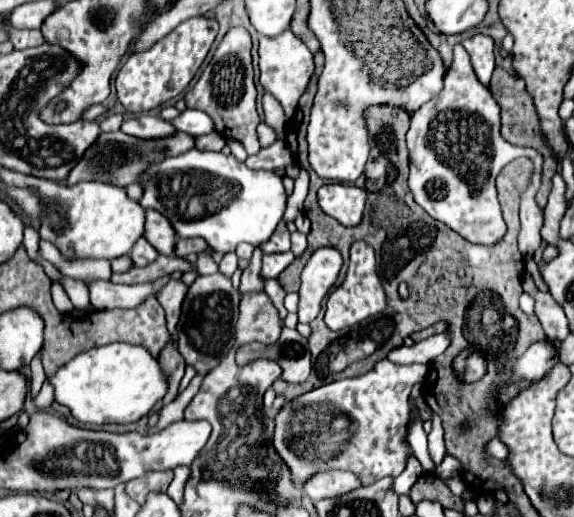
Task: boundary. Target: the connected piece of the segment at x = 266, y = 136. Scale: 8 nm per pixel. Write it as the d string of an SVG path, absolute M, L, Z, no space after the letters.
M260 121L260 125L258 125L258 137L260 137L260 145L262 147L268 147L274 141L278 141L276 129L272 129L270 125L266 125L266 121Z

